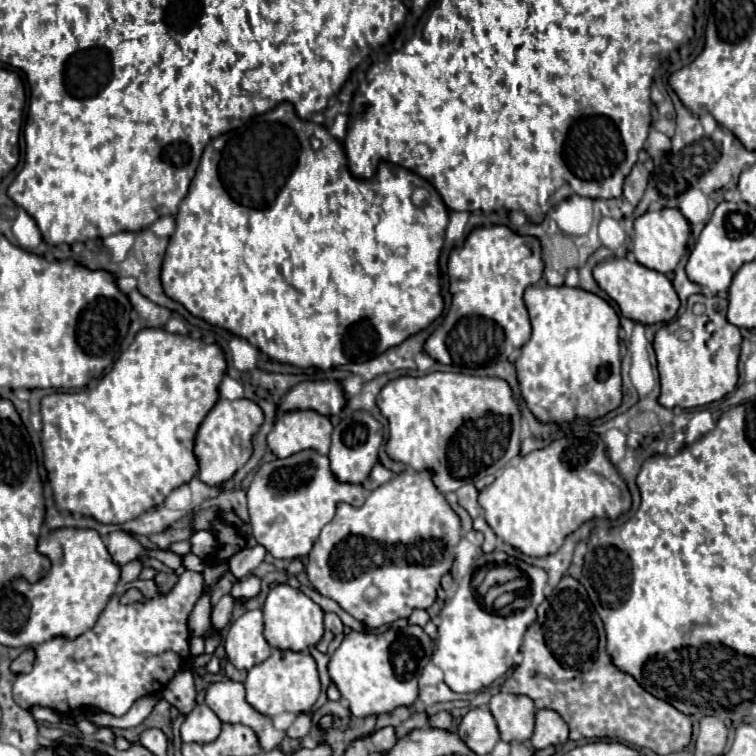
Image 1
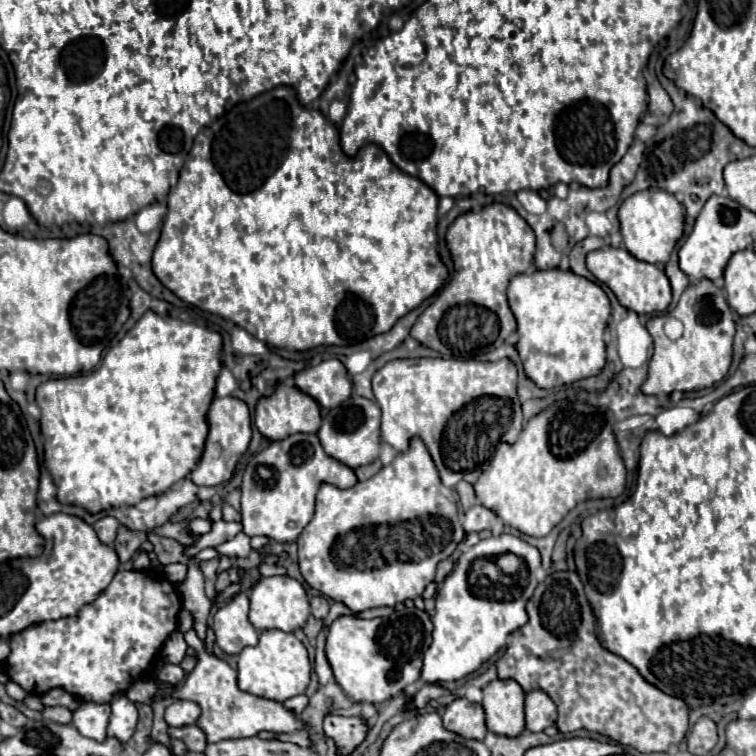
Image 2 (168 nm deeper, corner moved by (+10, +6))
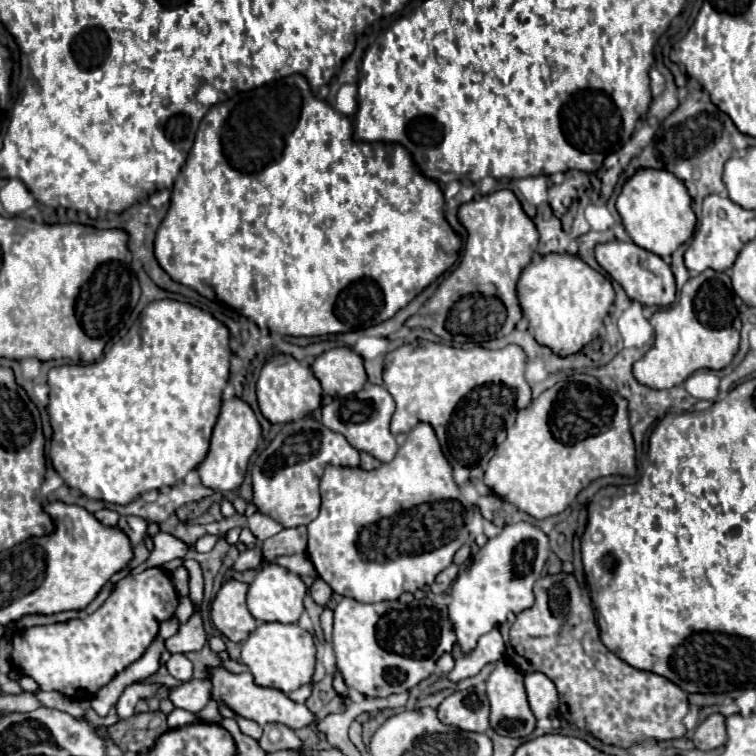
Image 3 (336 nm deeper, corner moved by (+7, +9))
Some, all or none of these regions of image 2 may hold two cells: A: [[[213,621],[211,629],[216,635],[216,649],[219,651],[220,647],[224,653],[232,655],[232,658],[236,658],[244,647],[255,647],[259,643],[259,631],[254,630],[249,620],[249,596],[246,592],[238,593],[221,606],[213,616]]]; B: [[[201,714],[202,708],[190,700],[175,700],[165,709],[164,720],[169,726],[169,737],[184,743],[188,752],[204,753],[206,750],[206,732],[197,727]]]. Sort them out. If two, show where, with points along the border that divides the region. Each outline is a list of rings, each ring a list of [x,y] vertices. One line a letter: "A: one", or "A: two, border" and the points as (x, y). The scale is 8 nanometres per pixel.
A: one
B: two, border (196, 724), (171, 726), (169, 728)

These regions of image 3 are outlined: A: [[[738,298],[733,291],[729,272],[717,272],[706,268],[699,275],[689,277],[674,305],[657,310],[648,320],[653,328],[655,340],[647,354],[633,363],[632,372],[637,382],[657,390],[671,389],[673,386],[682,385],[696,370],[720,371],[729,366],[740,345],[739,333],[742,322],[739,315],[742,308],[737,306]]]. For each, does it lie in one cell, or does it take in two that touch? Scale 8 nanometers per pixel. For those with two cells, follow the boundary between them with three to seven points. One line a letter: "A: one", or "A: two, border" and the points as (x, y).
A: one

